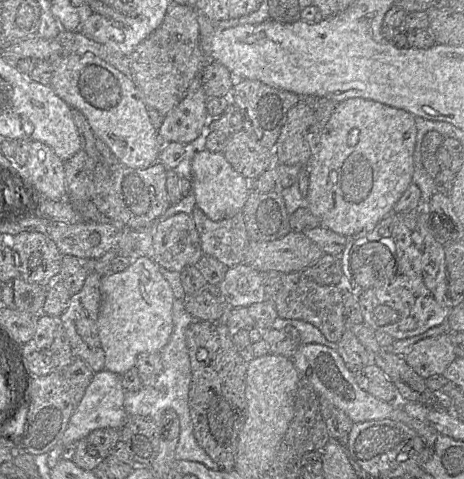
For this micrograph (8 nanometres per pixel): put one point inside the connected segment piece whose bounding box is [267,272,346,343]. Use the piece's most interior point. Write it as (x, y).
(298, 298)

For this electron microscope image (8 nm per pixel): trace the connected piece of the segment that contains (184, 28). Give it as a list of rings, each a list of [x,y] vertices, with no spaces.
[[[172,4],[161,25],[137,45],[129,55],[130,80],[135,84],[148,108],[166,116],[184,98],[187,89],[205,64],[200,48],[199,25],[196,11],[189,4]]]

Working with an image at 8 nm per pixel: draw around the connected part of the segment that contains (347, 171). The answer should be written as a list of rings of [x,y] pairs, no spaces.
[[[361,97],[337,104],[307,163],[307,207],[319,220],[318,227],[345,237],[358,237],[393,212],[394,205],[412,183],[415,116]]]

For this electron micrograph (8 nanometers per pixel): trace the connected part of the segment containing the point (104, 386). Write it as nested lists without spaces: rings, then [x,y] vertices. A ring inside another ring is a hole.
[[[106,369],[94,373],[83,398],[75,407],[68,426],[58,443],[67,446],[70,443],[78,442],[85,439],[96,429],[120,429],[129,416],[124,409],[124,392],[120,375]]]

